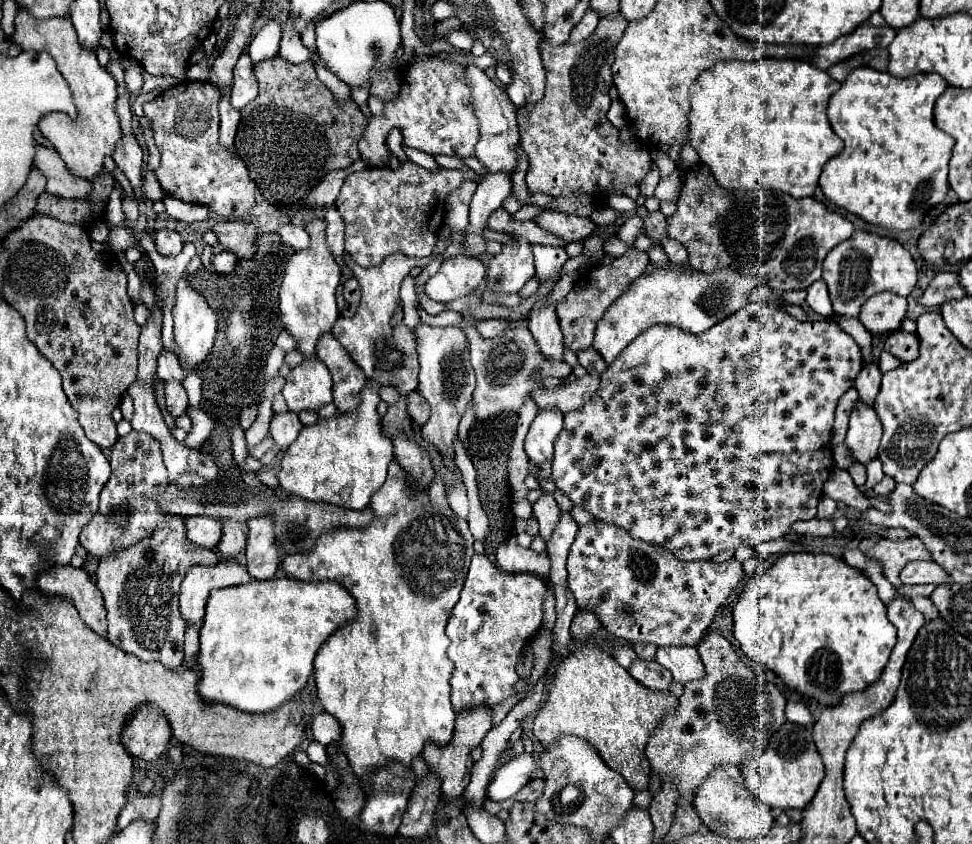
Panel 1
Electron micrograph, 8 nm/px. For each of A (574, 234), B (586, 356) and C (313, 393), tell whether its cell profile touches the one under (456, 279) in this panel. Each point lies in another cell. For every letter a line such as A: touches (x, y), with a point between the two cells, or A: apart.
A: apart
B: apart
C: apart

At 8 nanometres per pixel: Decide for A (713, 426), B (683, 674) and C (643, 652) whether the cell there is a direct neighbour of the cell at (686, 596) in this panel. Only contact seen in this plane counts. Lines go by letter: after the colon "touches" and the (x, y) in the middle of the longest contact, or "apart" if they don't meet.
A: touches (647, 540)
B: touches (677, 646)
C: touches (646, 642)

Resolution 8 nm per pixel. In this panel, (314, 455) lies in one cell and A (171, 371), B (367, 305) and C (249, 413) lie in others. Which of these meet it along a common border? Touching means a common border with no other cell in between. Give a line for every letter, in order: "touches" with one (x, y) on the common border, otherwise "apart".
A: apart
B: touches (375, 381)
C: apart

